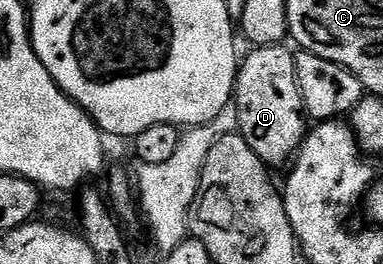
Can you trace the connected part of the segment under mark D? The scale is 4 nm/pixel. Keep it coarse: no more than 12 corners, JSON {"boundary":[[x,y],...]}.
{"boundary":[[286,44],[242,58],[233,107],[263,164],[286,166],[305,114]]}

